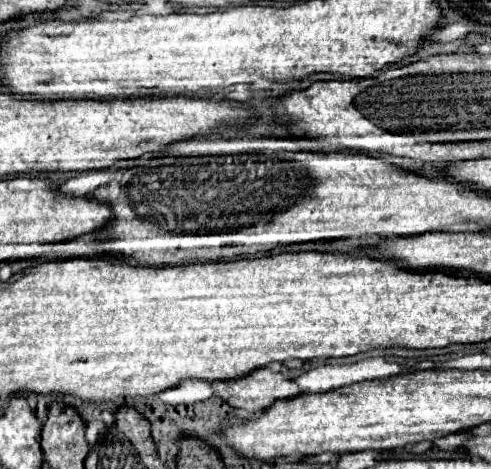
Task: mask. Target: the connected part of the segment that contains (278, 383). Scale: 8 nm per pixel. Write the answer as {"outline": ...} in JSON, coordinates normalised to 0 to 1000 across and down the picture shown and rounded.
{"outline":[[[544,785],[515,789],[499,806],[475,806],[475,814],[434,814],[438,840],[475,870],[503,878],[532,878],[568,849],[597,849],[613,832],[576,797],[548,793]]]}

